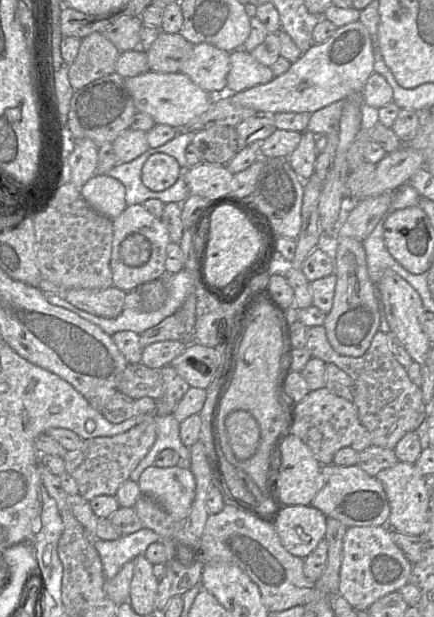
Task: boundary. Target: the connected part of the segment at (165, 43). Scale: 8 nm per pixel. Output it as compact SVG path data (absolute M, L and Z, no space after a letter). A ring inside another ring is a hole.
M160 32L146 52L149 70L158 73L178 73L191 56L194 44L180 33Z

